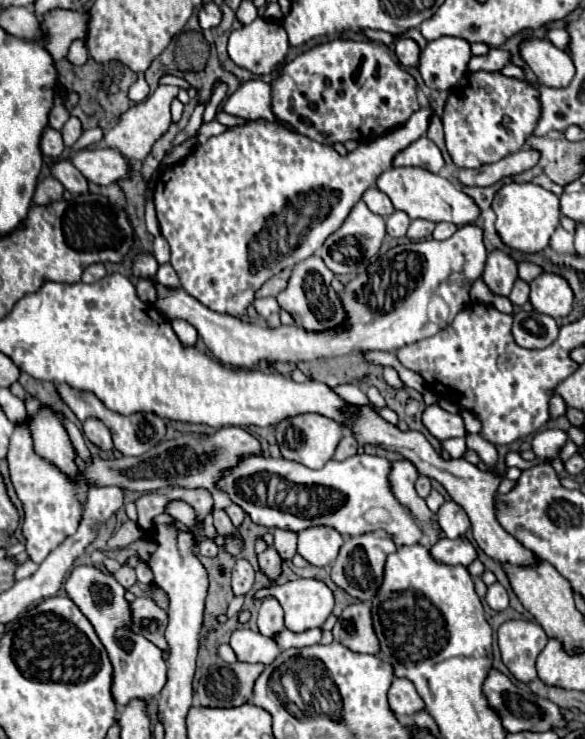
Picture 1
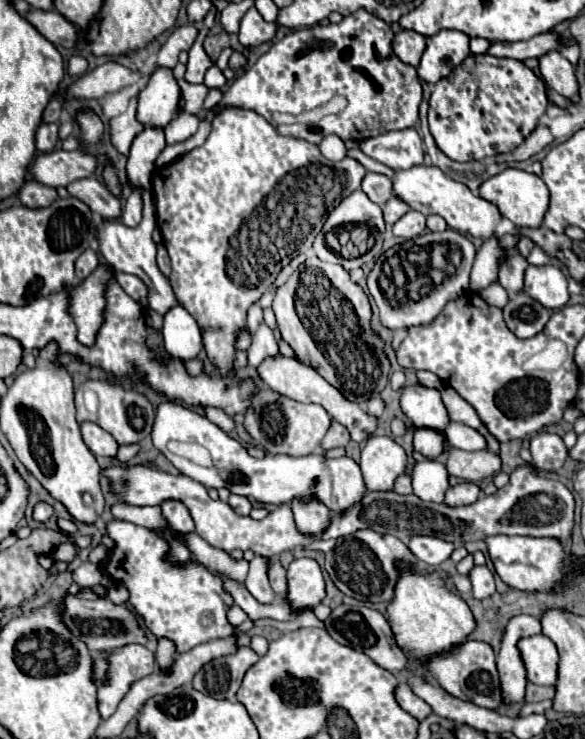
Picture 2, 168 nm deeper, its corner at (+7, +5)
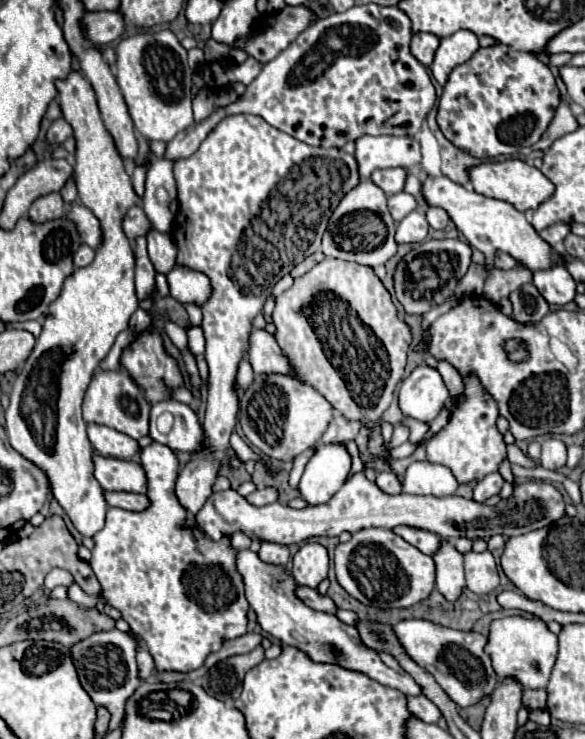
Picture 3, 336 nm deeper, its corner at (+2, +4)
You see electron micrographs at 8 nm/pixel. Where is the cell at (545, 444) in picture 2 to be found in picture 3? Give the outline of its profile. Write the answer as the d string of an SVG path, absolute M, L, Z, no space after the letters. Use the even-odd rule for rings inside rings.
M548 438L542 442L540 464L546 470L560 470L566 466L566 444L560 438Z

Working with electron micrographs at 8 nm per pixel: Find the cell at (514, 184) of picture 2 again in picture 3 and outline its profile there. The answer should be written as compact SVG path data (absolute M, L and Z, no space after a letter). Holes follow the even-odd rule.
M504 160L504 162L492 162L492 164L474 166L474 170L470 170L470 182L472 182L472 188L478 194L490 196L490 198L498 198L498 200L504 200L504 202L510 202L520 212L536 210L556 190L554 184L538 168L528 166L522 160Z

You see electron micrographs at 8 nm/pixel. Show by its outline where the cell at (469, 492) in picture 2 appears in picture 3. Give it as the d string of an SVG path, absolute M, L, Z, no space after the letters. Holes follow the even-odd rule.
M492 472L492 474L484 476L480 482L476 482L476 488L472 492L472 498L476 502L486 502L490 496L494 496L494 494L500 492L502 482L504 482L504 478L498 472Z

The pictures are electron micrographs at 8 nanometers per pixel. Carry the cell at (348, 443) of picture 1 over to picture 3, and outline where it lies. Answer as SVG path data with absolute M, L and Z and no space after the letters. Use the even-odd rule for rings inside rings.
M336 414L326 430L326 434L322 436L322 442L324 444L344 444L348 440L354 440L360 432L364 424L358 422L358 420L348 420L346 416L342 414Z

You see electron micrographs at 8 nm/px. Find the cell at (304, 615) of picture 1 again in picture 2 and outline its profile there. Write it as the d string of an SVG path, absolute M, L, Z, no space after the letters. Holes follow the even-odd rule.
M299 557L293 559L287 567L287 581L289 581L289 603L295 609L301 607L317 607L325 597L325 581L323 573L315 559Z

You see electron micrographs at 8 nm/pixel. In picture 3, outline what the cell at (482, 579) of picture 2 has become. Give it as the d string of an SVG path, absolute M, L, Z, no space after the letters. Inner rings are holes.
M468 552L464 556L464 568L466 568L466 588L474 594L490 594L498 588L498 570L492 554L486 552Z

